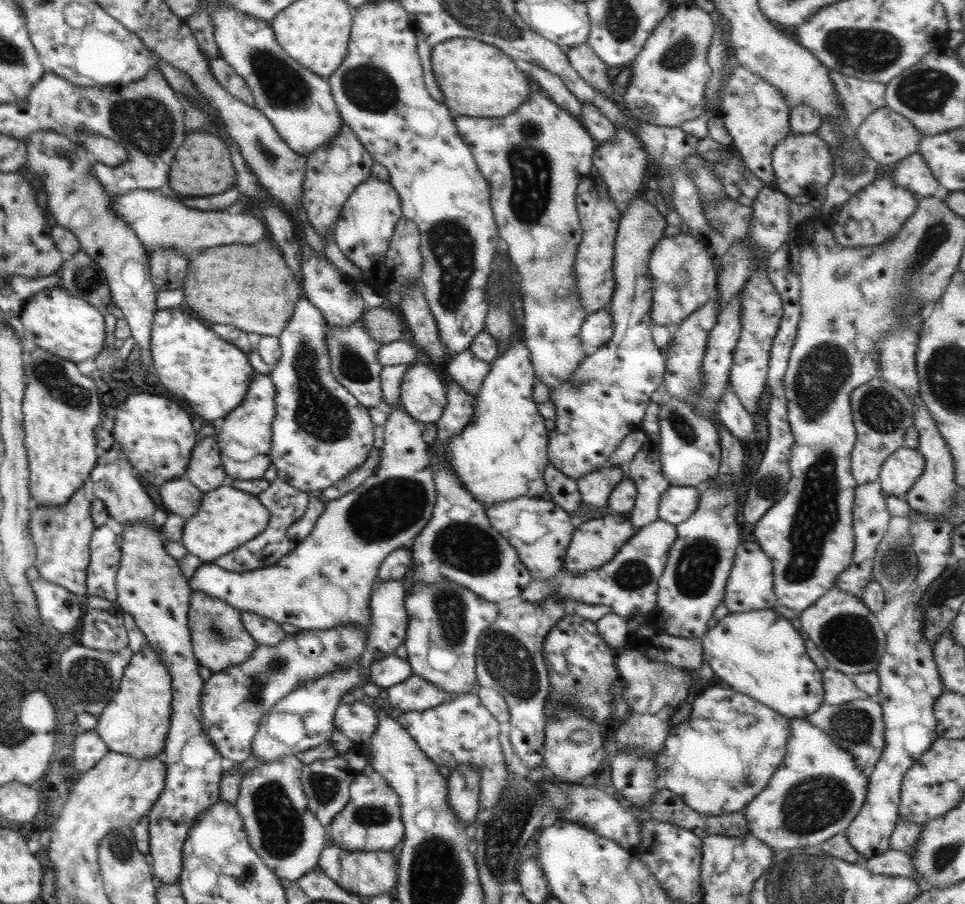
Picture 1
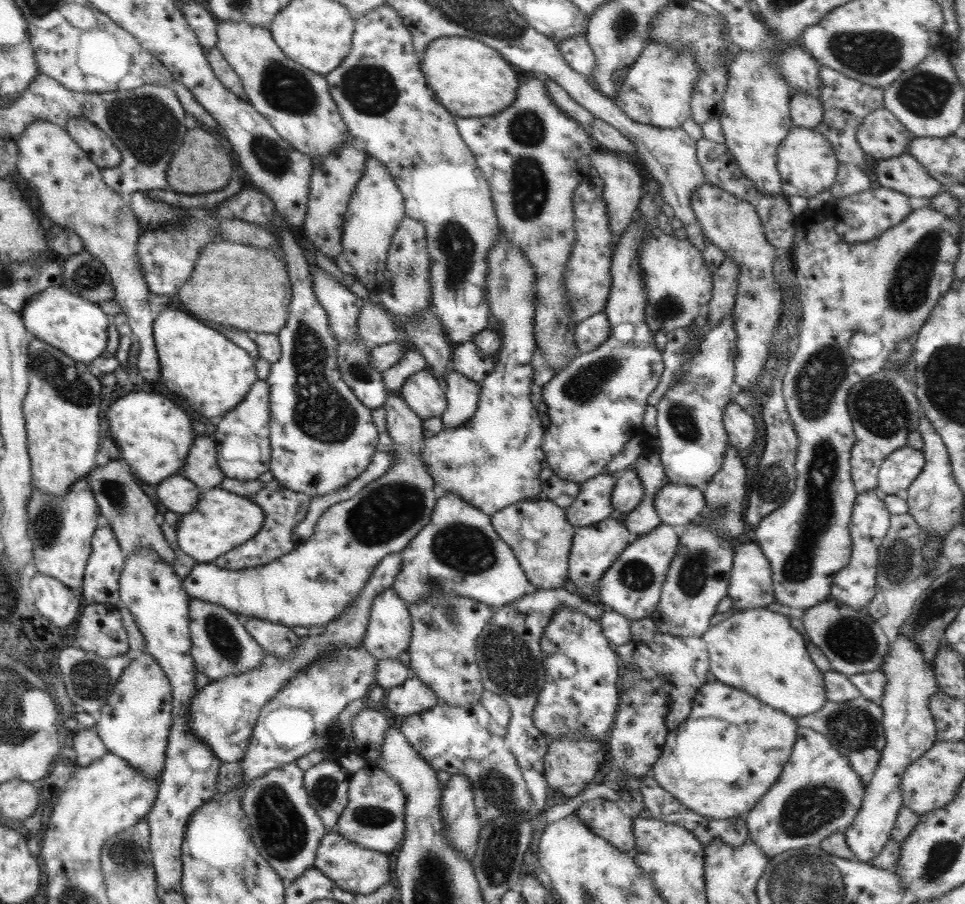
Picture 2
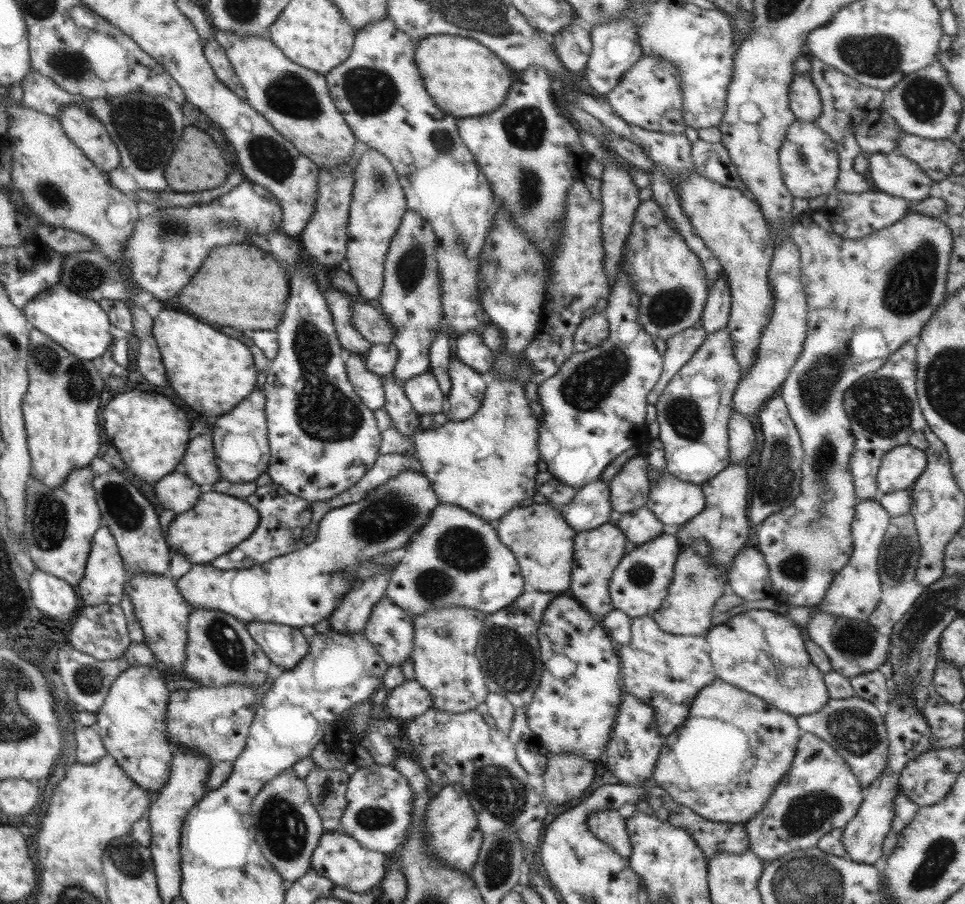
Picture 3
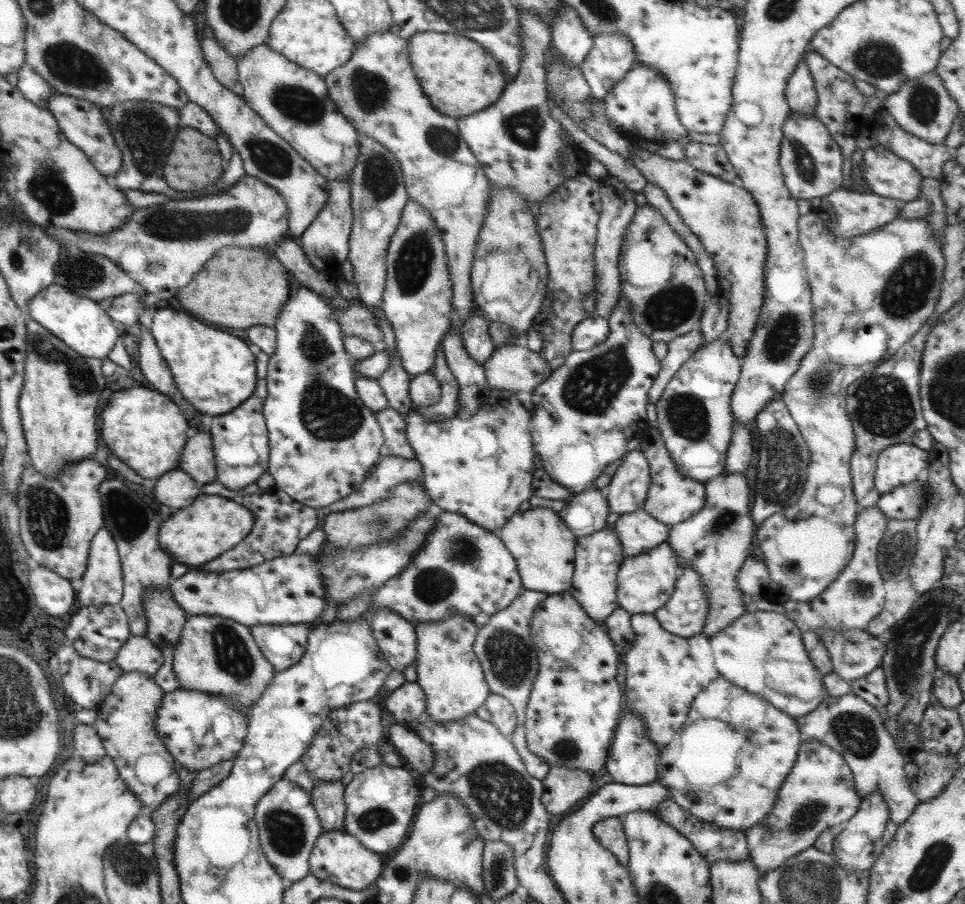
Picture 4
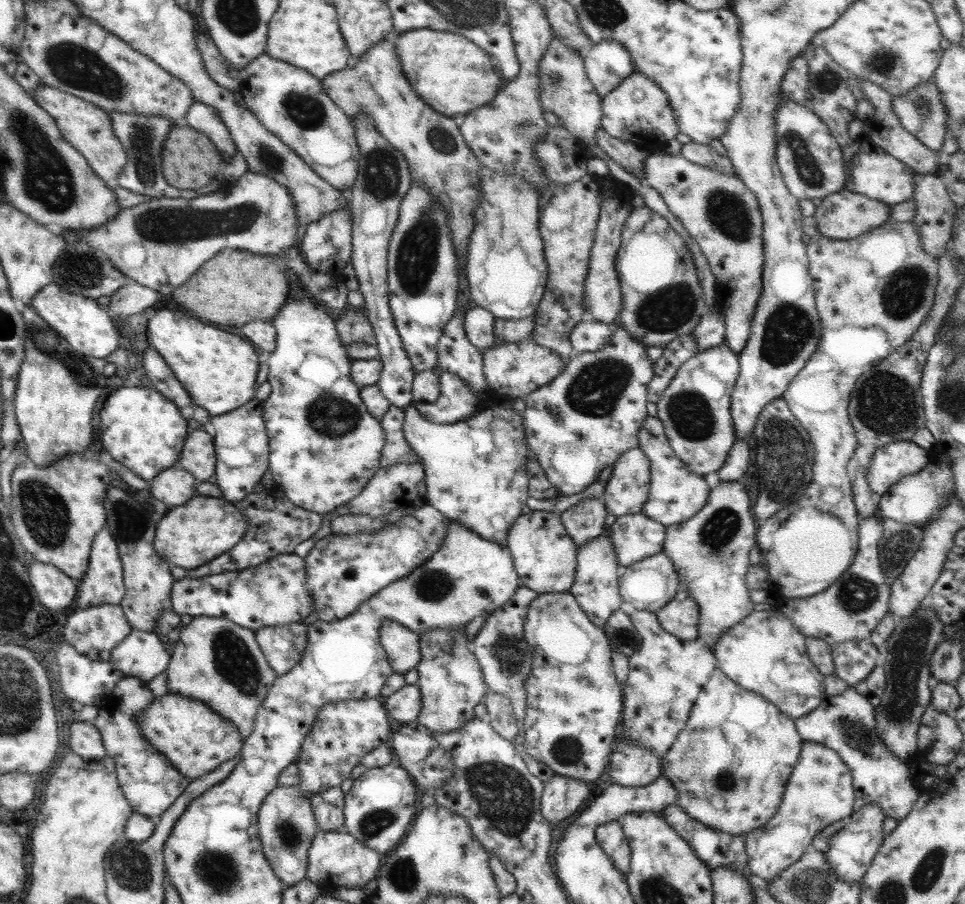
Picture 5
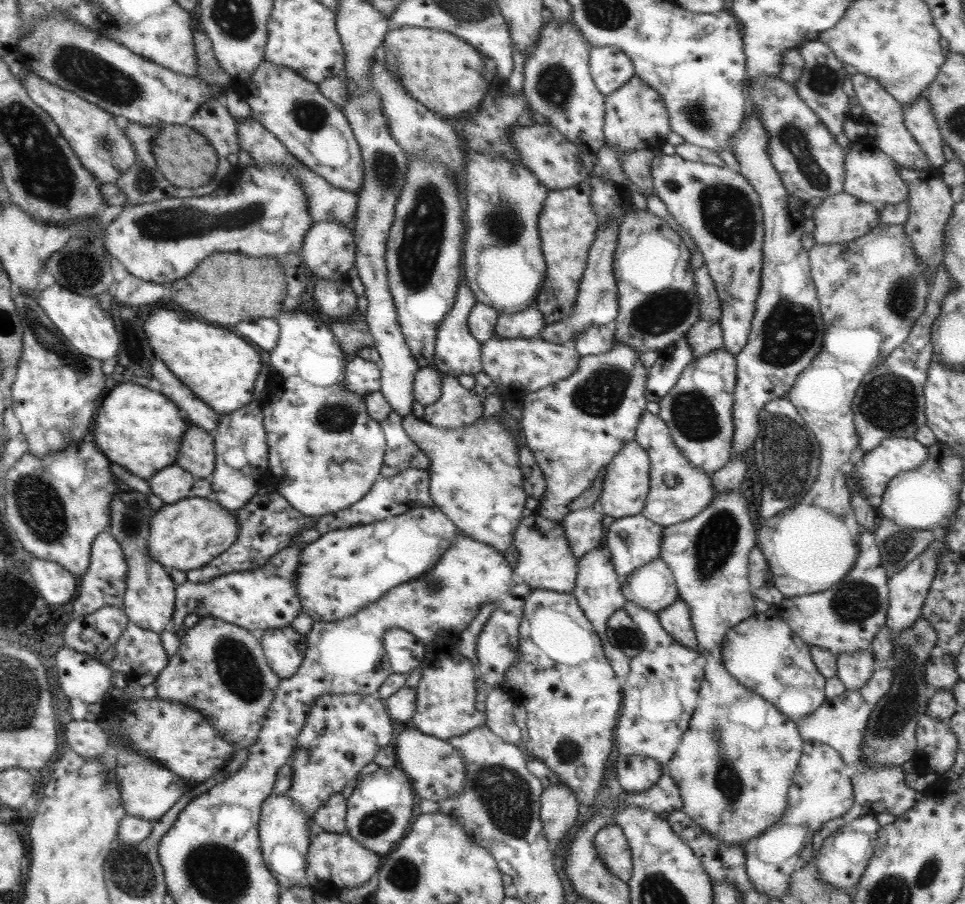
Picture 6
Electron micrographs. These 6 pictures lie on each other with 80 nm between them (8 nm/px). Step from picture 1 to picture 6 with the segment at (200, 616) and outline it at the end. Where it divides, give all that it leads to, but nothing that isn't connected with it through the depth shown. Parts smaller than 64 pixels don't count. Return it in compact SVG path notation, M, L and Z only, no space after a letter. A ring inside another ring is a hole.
M200 617L180 638L180 646L155 678L157 697L176 700L199 710L234 748L250 748L256 741L280 677L266 662L260 637L216 617Z

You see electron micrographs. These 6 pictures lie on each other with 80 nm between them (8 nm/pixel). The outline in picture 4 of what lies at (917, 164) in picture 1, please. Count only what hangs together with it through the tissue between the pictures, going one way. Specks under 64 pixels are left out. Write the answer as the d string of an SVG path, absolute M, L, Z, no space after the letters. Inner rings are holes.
M874 145L863 151L864 165L861 170L868 190L898 202L920 198L924 176L915 166L882 145Z

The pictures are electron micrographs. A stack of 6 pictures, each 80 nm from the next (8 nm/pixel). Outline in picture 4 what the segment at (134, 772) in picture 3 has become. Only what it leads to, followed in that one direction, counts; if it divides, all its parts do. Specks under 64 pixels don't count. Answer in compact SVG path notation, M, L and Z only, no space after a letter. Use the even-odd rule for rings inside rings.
M123 672L98 708L93 725L107 755L118 769L120 778L152 813L181 787L181 774L177 773L178 764L155 729L155 718L164 698L164 691L156 685L153 678L154 675L148 676L145 672Z

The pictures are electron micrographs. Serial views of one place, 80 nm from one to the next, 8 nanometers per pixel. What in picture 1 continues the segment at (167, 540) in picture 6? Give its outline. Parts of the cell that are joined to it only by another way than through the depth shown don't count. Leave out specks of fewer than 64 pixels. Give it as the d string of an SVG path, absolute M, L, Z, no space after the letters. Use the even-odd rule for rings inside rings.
M220 486L204 494L200 510L184 523L180 542L190 555L198 556L204 563L214 562L223 554L242 546L260 534L268 524L270 512L257 496L232 488Z

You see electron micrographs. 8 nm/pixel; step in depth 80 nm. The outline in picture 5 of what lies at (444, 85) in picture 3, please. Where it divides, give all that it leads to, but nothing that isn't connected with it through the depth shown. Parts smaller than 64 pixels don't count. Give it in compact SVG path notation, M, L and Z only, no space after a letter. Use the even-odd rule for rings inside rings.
M416 29L399 34L392 41L401 69L412 88L433 110L447 117L460 119L467 112L490 102L505 82L492 57L461 34Z

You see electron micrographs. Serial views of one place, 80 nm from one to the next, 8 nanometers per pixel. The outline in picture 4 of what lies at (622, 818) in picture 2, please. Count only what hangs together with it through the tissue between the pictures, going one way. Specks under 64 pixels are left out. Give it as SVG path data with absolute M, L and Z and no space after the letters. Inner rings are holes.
M616 816L602 818L592 827L592 832L598 843L616 856L620 865L628 867L629 849L624 835L623 823Z

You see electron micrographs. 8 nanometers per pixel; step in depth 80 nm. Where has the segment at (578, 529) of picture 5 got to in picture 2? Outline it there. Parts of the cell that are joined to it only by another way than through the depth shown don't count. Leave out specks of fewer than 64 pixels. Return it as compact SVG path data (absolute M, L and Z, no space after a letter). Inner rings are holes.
M602 472L580 483L578 498L563 508L568 522L575 527L590 526L612 516L611 497L616 479L616 474Z

